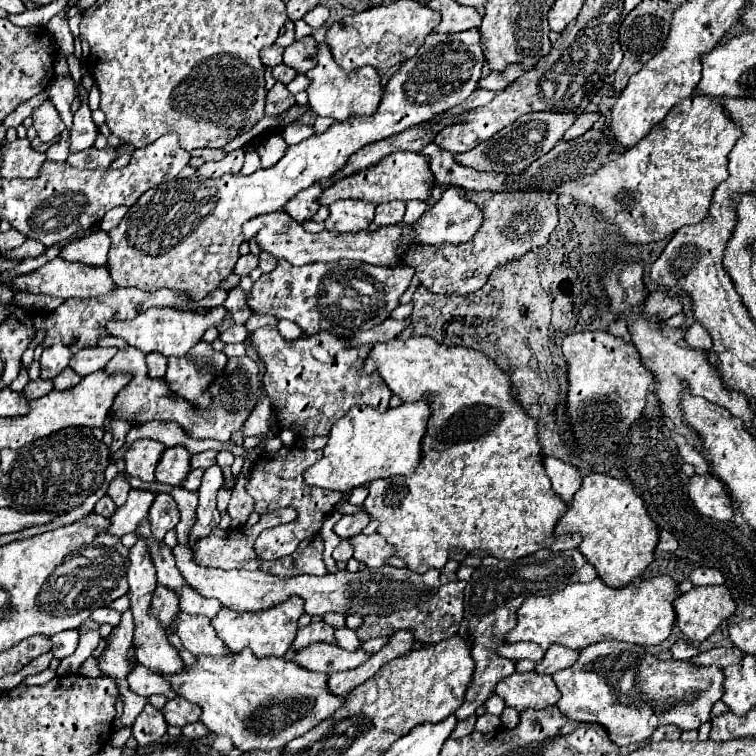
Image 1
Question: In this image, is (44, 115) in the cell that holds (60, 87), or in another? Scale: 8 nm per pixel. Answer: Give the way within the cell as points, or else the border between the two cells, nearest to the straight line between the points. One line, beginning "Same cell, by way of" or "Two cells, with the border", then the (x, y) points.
Two cells, with the border (48, 100), (50, 100), (54, 104), (54, 107), (56, 107), (58, 113), (60, 113), (62, 121), (64, 121), (64, 124), (67, 127), (66, 132)

